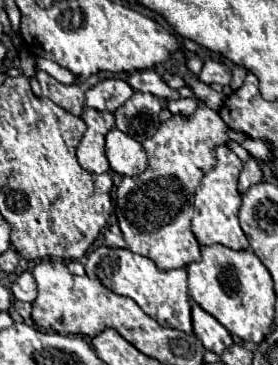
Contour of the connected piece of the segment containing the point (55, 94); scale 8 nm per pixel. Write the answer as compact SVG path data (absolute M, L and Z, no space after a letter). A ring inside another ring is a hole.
M37 72L37 80L43 88L43 94L49 100L59 104L61 108L71 112L73 116L81 116L83 106L85 106L85 90L91 88L99 80L99 76L91 76L81 86L65 86L65 84L57 82L55 78L51 78L47 72Z

